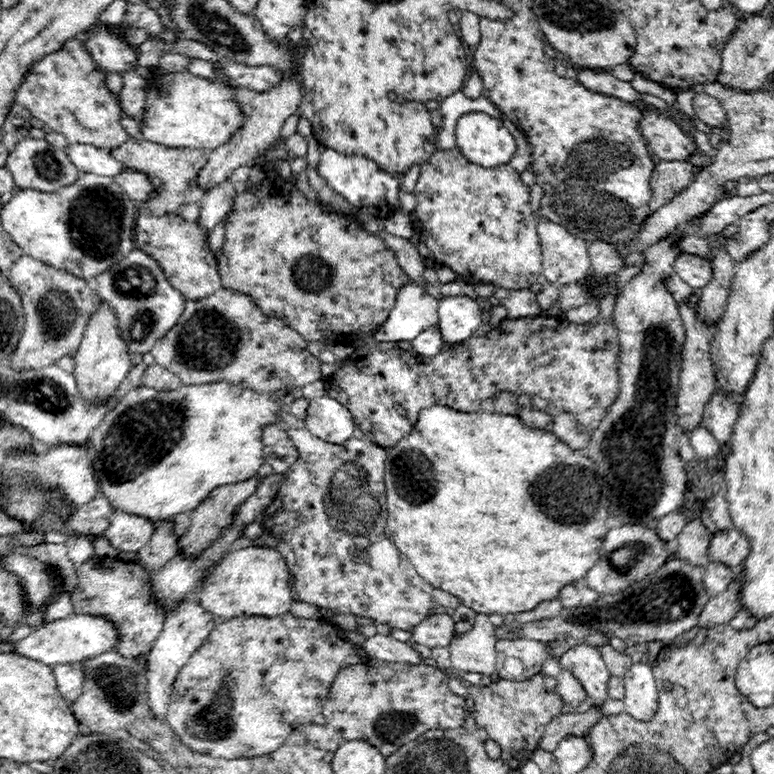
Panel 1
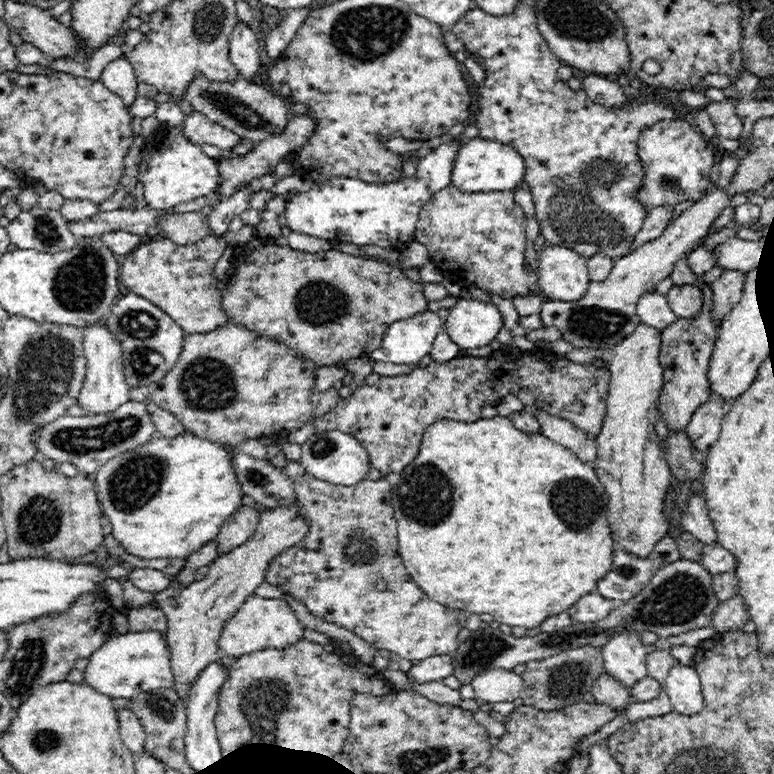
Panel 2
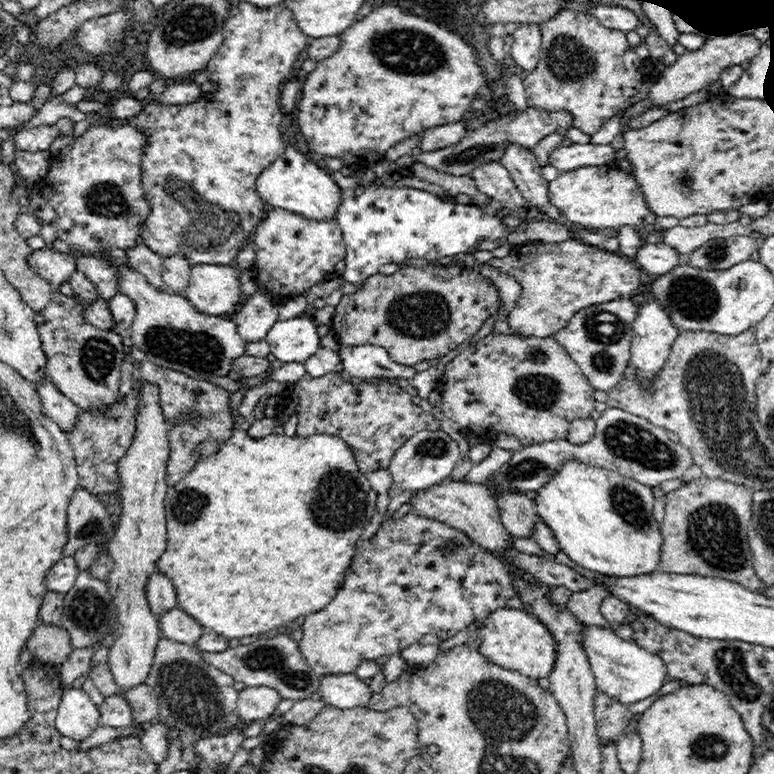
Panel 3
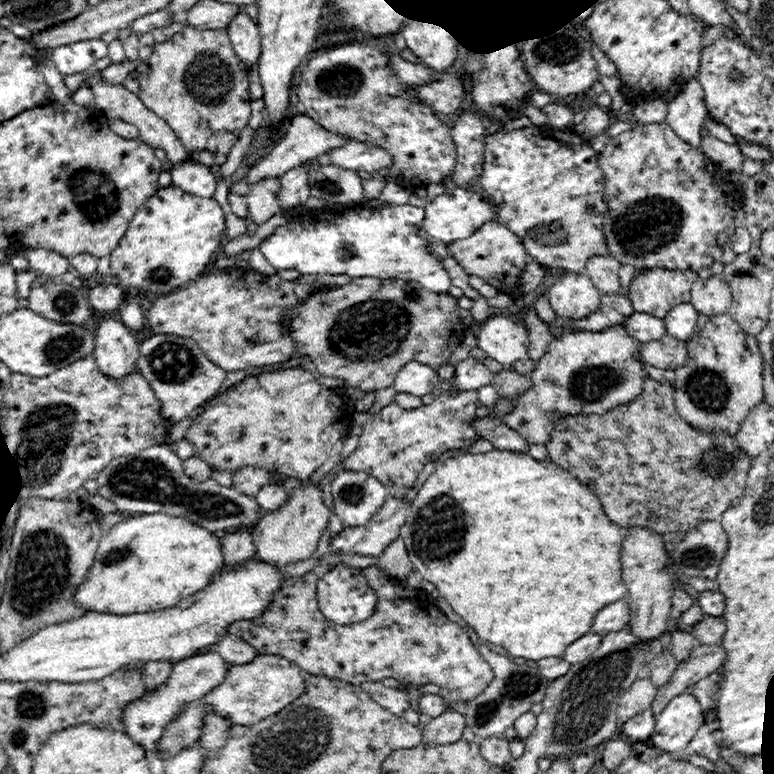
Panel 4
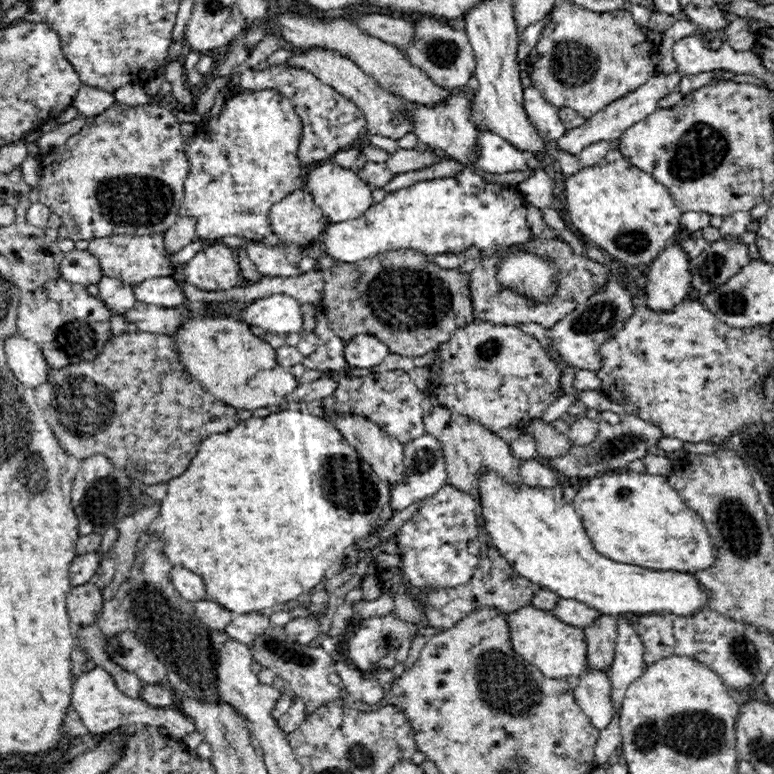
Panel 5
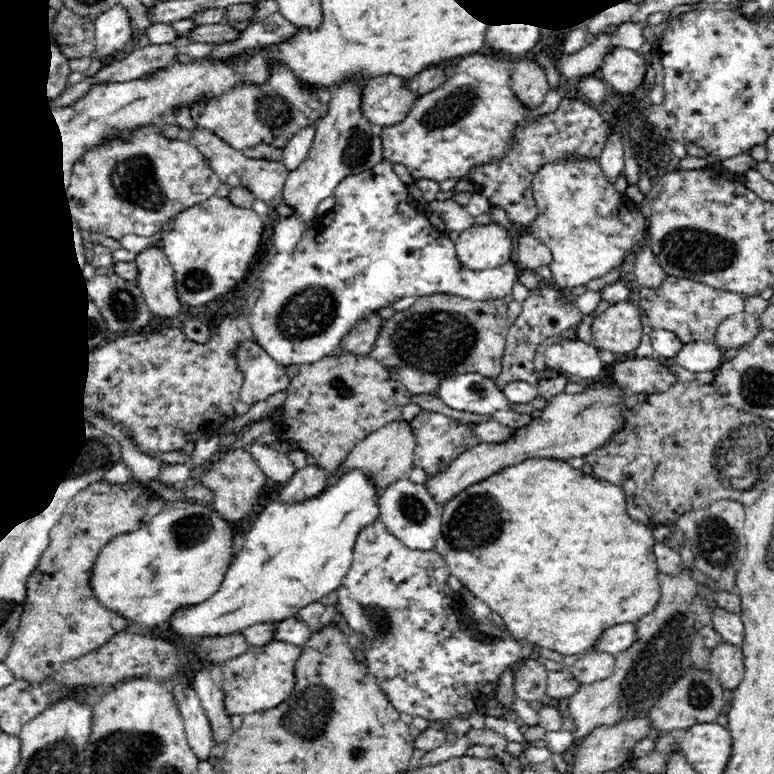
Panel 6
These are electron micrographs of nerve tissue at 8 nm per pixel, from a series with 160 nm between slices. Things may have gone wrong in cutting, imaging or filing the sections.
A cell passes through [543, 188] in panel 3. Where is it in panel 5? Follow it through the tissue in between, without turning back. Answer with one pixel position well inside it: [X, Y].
[384, 63]

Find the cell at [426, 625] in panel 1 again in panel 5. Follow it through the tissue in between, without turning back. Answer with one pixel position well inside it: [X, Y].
[369, 691]

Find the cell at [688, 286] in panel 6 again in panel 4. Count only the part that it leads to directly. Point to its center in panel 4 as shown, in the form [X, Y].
[654, 292]

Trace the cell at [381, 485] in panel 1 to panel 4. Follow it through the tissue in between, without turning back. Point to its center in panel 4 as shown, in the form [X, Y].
[408, 637]

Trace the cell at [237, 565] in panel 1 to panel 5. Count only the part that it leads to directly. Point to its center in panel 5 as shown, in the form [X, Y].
[556, 649]

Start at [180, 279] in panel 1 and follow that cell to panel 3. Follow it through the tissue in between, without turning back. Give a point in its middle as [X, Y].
[560, 278]

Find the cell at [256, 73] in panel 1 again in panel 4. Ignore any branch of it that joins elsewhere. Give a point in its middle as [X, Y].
[194, 178]

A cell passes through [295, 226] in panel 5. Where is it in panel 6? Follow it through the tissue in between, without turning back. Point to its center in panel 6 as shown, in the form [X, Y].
[532, 254]

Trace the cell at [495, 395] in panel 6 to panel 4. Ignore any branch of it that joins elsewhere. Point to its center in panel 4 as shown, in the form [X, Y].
[413, 377]

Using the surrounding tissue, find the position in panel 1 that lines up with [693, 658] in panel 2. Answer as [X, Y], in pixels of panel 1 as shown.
[652, 663]

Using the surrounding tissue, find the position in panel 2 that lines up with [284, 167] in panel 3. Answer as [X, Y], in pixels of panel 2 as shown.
[483, 151]

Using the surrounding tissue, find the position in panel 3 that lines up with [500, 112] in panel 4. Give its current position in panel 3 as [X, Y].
[255, 77]

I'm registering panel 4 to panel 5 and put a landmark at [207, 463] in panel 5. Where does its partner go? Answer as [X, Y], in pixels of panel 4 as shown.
[584, 508]

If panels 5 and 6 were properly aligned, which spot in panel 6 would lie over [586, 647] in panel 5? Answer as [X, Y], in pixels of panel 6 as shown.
[226, 677]

